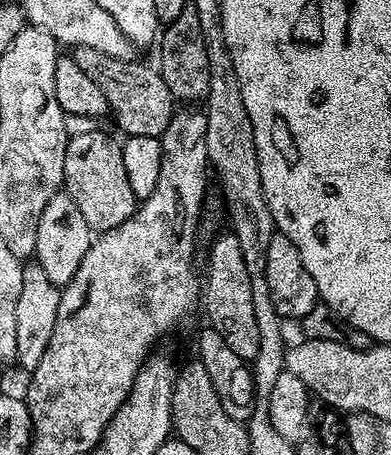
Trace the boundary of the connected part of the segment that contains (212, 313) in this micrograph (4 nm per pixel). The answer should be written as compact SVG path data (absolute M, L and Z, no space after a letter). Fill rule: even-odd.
M226 231L215 241L215 246L211 249L211 255L208 257L207 261L207 277L205 273L205 297L207 293L207 317L209 320L210 328L217 331L217 335L221 335L221 339L225 339L225 343L229 343L230 349L236 353L236 355L241 355L241 359L245 362L254 362L255 356L257 355L257 346L261 343L261 335L257 331L257 315L253 311L253 283L249 279L249 271L245 271L245 258L241 255L241 247L237 243L237 235L234 231Z

